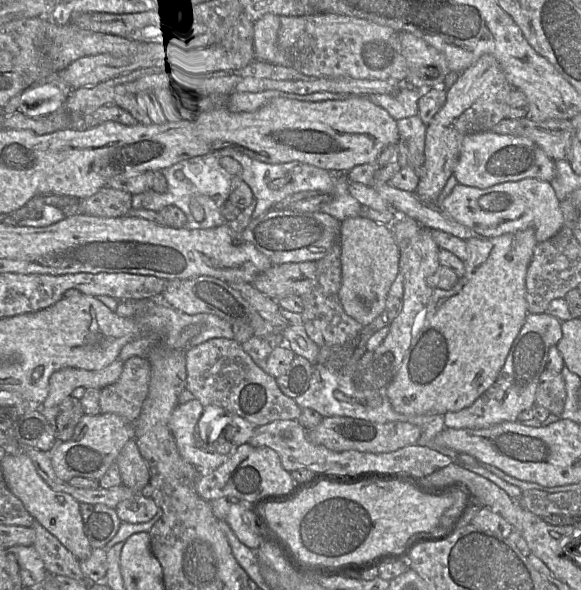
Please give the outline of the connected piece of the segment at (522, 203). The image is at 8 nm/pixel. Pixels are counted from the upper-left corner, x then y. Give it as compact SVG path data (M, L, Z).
M536 178L508 181L486 189L458 183L440 207L457 222L483 237L497 237L533 227L537 242L544 242L564 227L560 201L552 185Z

